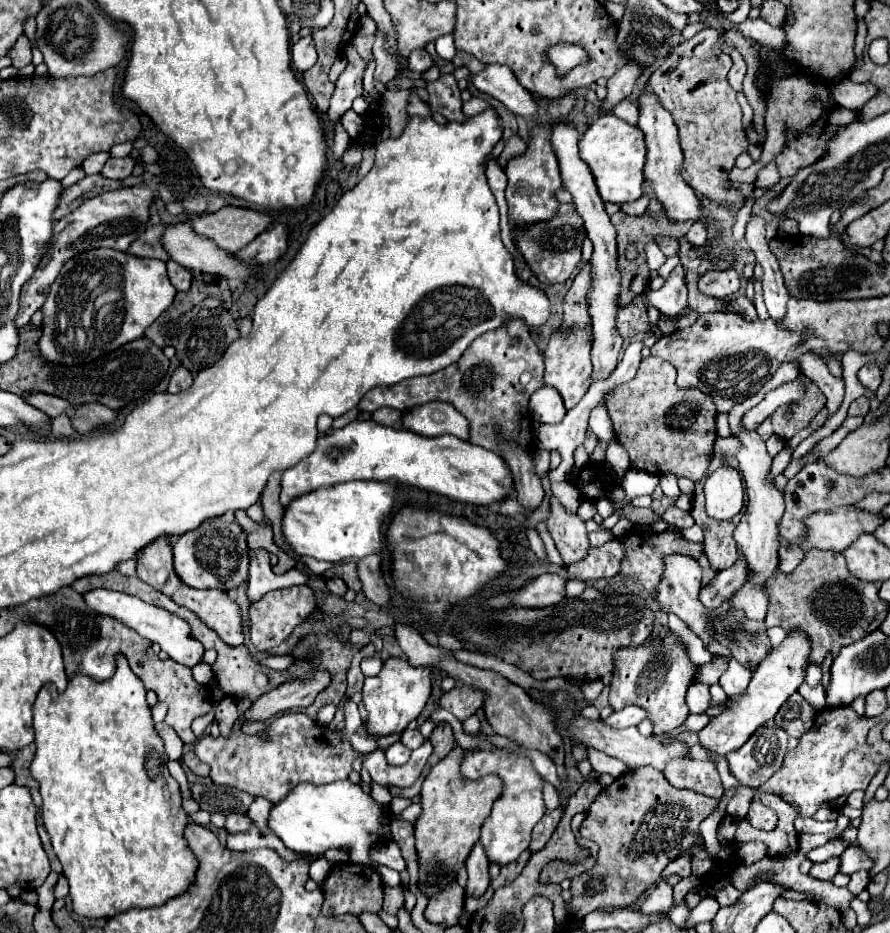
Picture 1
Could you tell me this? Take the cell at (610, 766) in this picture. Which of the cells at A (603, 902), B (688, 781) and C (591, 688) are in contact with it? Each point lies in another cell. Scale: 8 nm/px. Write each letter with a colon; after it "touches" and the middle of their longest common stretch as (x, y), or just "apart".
A: touches (621, 775)
B: apart
C: apart

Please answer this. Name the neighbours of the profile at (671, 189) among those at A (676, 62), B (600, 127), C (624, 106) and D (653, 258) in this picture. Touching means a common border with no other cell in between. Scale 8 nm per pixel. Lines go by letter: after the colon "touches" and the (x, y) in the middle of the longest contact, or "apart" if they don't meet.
A: touches (678, 137)
B: touches (645, 155)
C: touches (636, 114)
D: apart

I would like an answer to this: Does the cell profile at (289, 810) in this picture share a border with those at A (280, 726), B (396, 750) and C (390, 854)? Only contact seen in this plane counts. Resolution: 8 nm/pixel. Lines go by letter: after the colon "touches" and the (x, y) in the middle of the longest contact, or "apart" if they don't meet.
A: touches (311, 784)
B: apart
C: touches (375, 846)

